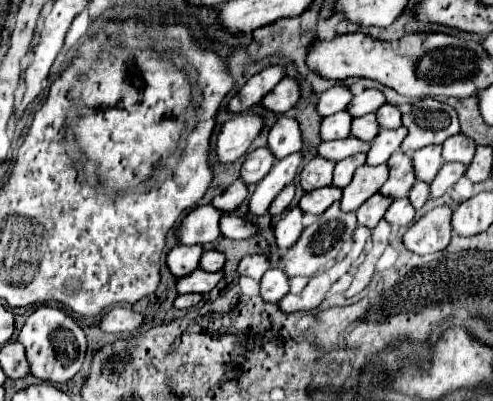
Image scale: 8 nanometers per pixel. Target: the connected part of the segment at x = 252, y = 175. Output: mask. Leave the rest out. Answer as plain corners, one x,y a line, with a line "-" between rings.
258,148
254,152
246,154
246,160
240,170
240,180
244,184
258,184
272,168
274,156
268,152
268,148

